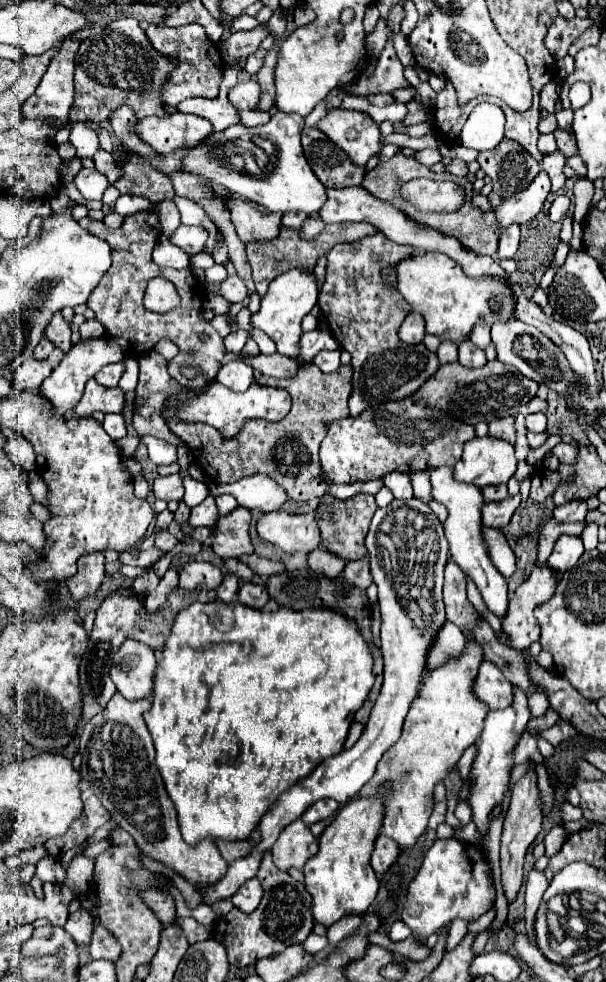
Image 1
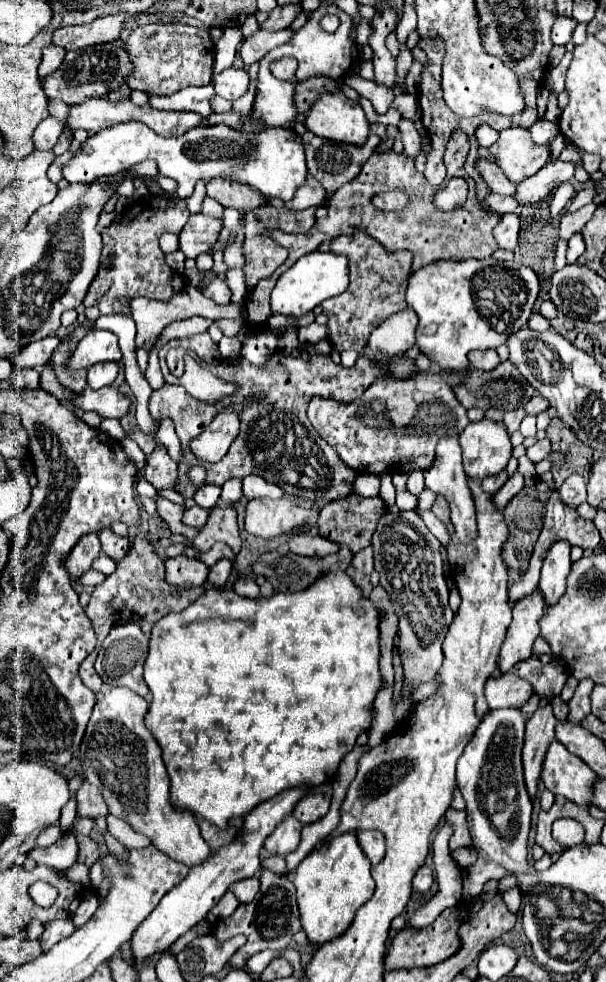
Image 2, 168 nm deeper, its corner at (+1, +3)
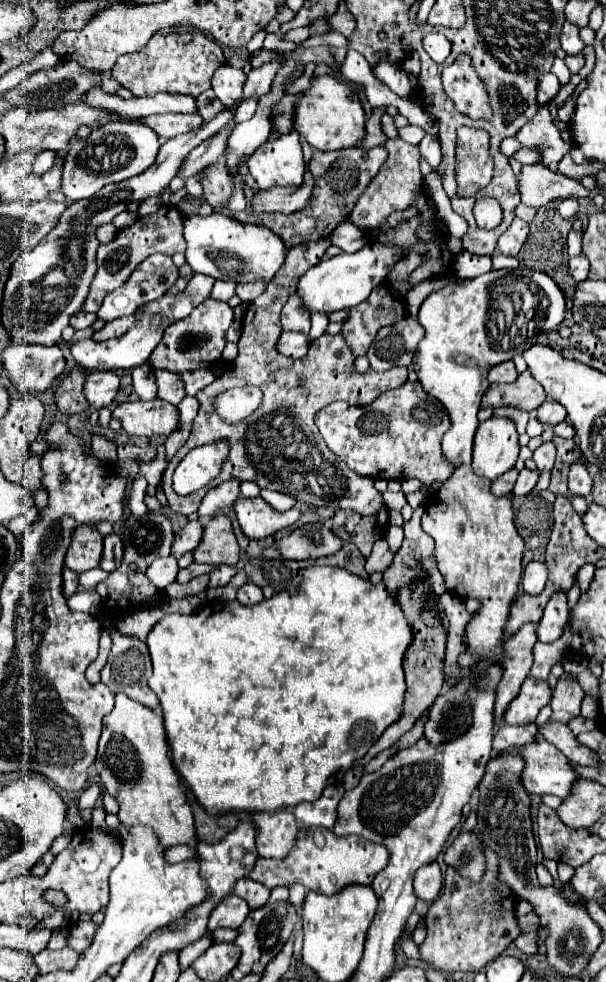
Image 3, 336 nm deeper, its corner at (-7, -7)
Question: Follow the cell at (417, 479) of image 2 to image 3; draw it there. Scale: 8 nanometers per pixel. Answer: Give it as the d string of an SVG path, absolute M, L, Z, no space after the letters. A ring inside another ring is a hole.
M385 491L383 493L383 501L389 509L395 509L395 511L401 511L405 505L407 505L407 499L405 499L405 493L399 491L399 493L391 493L391 491Z

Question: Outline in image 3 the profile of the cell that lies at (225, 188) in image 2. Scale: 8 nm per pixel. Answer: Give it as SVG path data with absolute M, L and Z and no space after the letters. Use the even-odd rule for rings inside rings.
M217 161L215 165L205 169L205 175L201 175L203 185L203 197L211 207L219 207L231 199L231 193L235 191L235 185L231 185L231 173L223 161Z

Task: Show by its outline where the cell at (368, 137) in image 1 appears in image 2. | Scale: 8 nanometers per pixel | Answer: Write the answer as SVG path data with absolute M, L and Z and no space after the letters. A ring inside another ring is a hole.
M341 91L323 93L315 99L305 115L305 127L323 139L353 145L365 143L369 135L369 123L363 109L351 103Z

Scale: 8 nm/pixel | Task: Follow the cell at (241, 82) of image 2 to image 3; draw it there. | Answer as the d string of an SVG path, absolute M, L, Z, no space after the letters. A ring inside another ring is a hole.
M223 65L213 75L213 91L225 107L235 107L243 97L245 73L241 69Z

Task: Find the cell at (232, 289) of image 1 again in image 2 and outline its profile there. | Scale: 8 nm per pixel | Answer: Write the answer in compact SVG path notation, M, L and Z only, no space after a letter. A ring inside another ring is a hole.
M213 279L205 289L201 289L201 293L205 297L213 299L217 305L229 305L229 301L231 301L231 291L229 291L227 283L221 279Z

